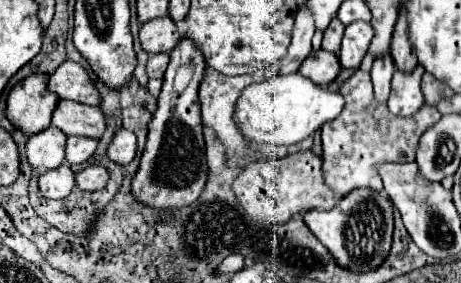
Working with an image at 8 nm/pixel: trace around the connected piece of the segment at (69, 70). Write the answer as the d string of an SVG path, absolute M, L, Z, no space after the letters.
M64 61L52 75L48 89L58 93L60 99L74 99L86 105L100 105L102 95L88 71L74 61Z

